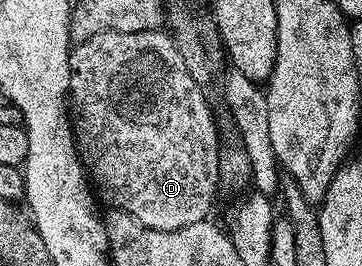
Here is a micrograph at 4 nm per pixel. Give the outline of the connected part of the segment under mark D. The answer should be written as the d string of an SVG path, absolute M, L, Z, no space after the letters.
M102 32L72 47L69 66L69 115L75 129L75 145L98 199L157 230L177 230L208 219L215 204L215 191L221 188L219 132L207 105L208 97L193 82L168 33Z

